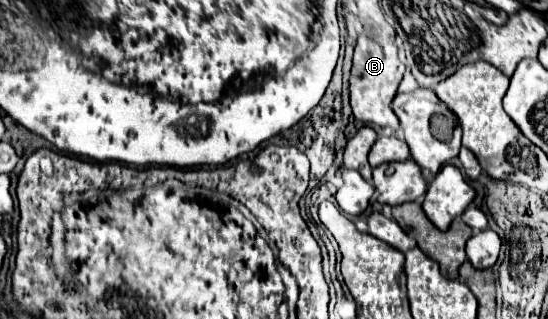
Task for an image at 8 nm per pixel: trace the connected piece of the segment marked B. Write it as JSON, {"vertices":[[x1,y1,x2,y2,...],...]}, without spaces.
{"vertices":[[359,34,353,68,349,78,349,102,355,120,363,124,389,126,393,132,399,130,399,120,391,110,391,100,397,94,397,86,405,74,405,64,399,60,397,50,393,50,393,42,385,42,385,38,373,38,373,34]]}

